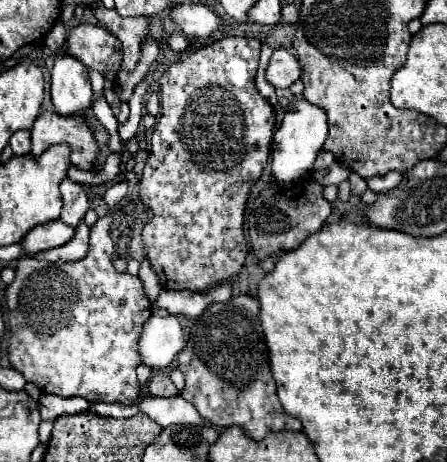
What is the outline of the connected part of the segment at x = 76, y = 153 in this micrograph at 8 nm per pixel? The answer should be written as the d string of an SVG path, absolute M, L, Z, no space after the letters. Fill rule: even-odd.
M44 112L32 126L32 154L40 156L46 148L56 144L70 146L70 160L80 170L90 170L92 160L98 156L98 142L82 116L60 116Z

